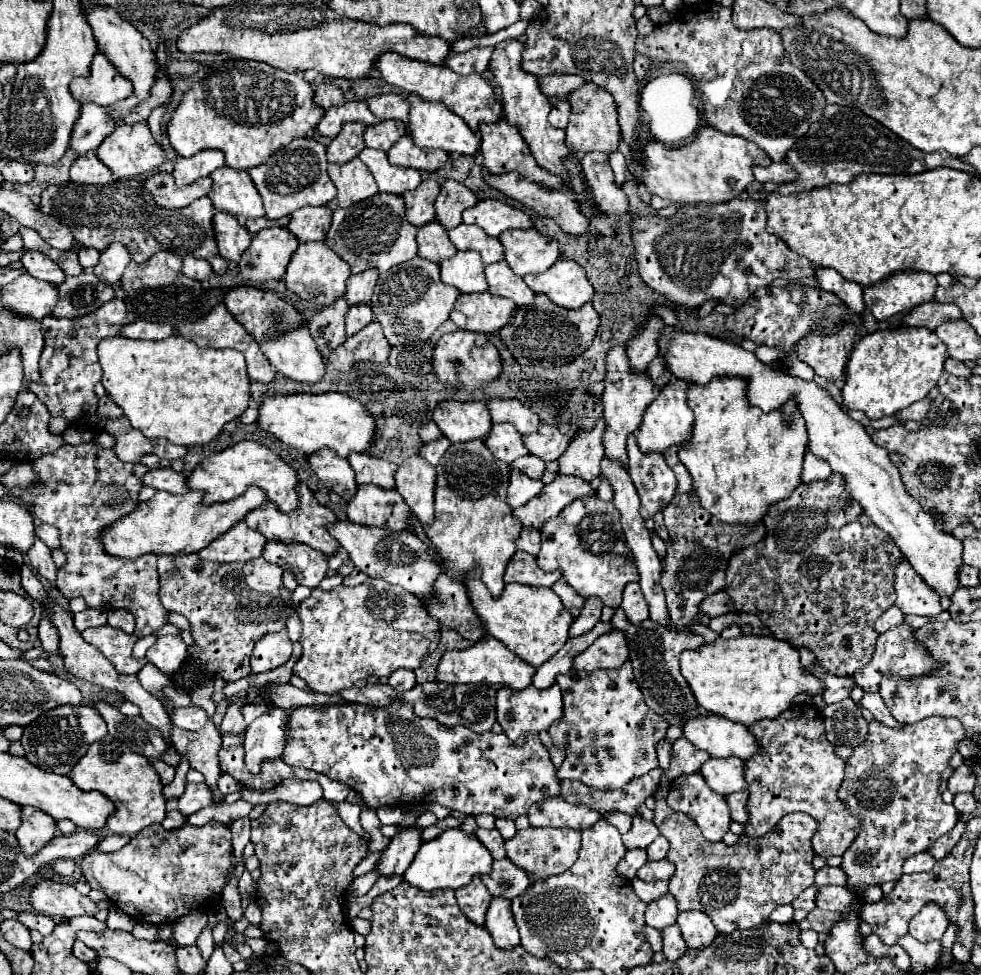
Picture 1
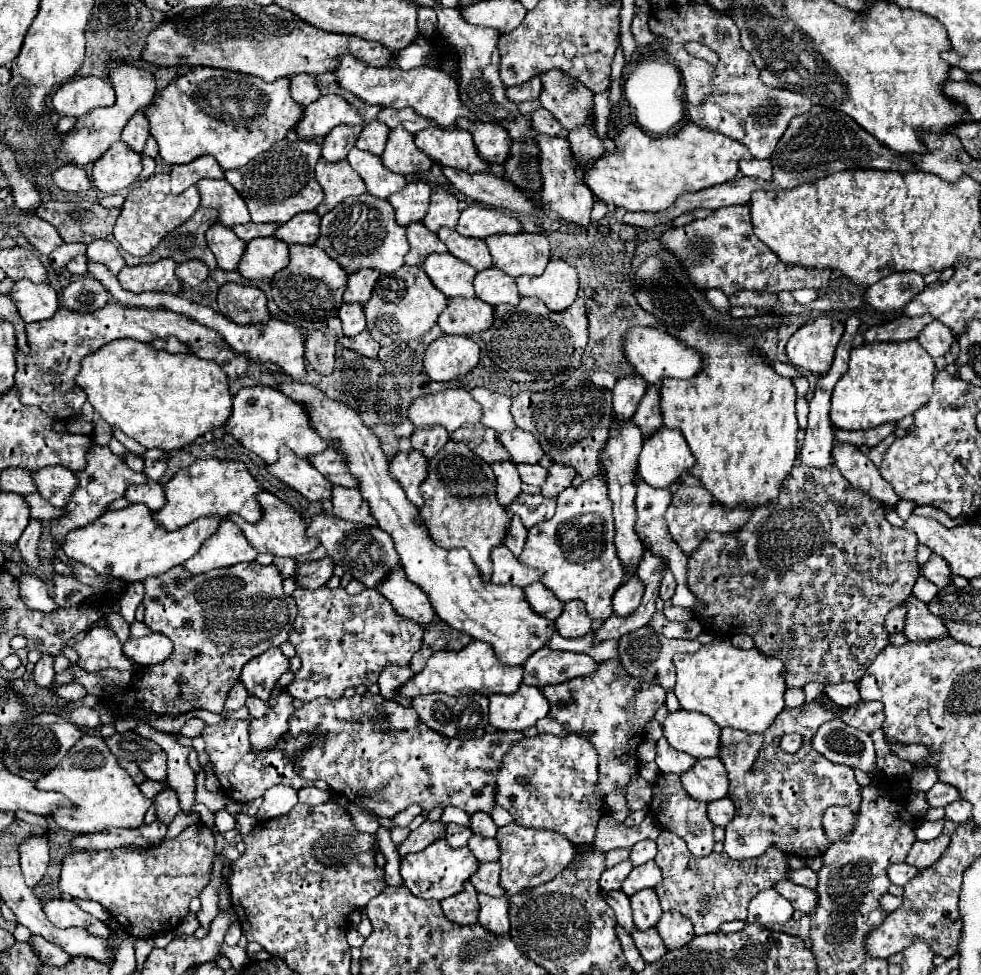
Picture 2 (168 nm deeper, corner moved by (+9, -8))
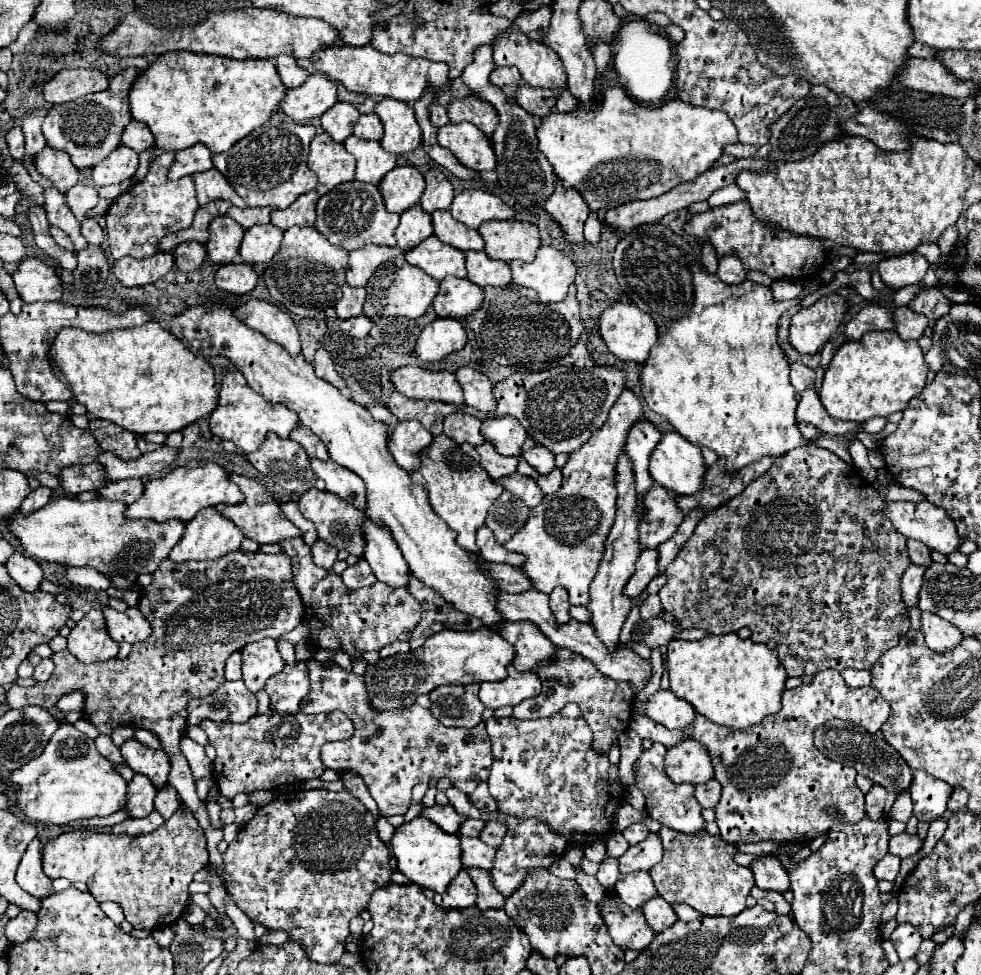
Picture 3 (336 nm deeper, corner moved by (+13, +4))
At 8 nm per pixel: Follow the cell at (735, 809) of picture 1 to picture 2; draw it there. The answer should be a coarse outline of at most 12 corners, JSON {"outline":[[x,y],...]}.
{"outline":[[728,797],[708,803],[708,819],[724,827],[734,817]]}

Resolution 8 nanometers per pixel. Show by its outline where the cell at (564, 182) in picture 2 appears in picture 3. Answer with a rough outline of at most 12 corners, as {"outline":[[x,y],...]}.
{"outline":[[558,181],[544,209],[568,241],[584,241],[588,205],[578,189]]}

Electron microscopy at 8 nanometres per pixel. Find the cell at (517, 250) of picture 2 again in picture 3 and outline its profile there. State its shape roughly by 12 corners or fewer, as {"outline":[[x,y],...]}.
{"outline":[[526,221],[478,227],[490,259],[530,263],[540,247]]}

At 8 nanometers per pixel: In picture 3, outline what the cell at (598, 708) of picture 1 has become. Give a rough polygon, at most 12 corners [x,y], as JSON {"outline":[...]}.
{"outline":[[570,649],[540,665],[538,697],[516,719],[576,703],[606,755],[632,719],[634,687]]}

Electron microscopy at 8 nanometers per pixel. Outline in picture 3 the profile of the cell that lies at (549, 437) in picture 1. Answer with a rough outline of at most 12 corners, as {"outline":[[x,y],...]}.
{"outline":[[516,417],[486,419],[482,435],[504,455],[528,439]]}

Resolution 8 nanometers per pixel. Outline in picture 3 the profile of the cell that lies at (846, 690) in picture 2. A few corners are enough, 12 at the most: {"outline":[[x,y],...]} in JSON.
{"outline":[[844,669],[840,675],[852,689],[870,685],[870,671]]}

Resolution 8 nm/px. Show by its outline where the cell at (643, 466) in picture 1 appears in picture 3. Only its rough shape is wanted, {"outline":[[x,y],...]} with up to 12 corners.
{"outline":[[660,485],[642,497],[640,541],[656,547],[668,541],[684,515]]}

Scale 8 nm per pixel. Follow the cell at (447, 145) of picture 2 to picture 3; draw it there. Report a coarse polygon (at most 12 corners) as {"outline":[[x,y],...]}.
{"outline":[[470,123],[438,129],[438,143],[474,171],[490,171],[490,139]]}

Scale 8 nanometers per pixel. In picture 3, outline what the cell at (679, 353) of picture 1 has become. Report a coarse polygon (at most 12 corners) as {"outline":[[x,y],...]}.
{"outline":[[632,303],[600,319],[600,335],[622,361],[646,363],[658,343],[654,319]]}

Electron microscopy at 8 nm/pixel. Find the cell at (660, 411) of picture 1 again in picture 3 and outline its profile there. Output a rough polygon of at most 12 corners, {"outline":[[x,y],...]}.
{"outline":[[668,431],[650,455],[650,475],[676,495],[698,493],[700,447]]}

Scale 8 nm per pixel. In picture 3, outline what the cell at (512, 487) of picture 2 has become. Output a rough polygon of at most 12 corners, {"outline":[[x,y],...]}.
{"outline":[[490,443],[476,447],[494,481],[512,475],[518,457],[504,457]]}

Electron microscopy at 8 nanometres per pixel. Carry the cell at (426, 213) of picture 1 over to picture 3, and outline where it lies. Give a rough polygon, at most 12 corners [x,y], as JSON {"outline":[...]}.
{"outline":[[394,167],[380,183],[386,209],[420,205],[424,177],[416,167]]}

